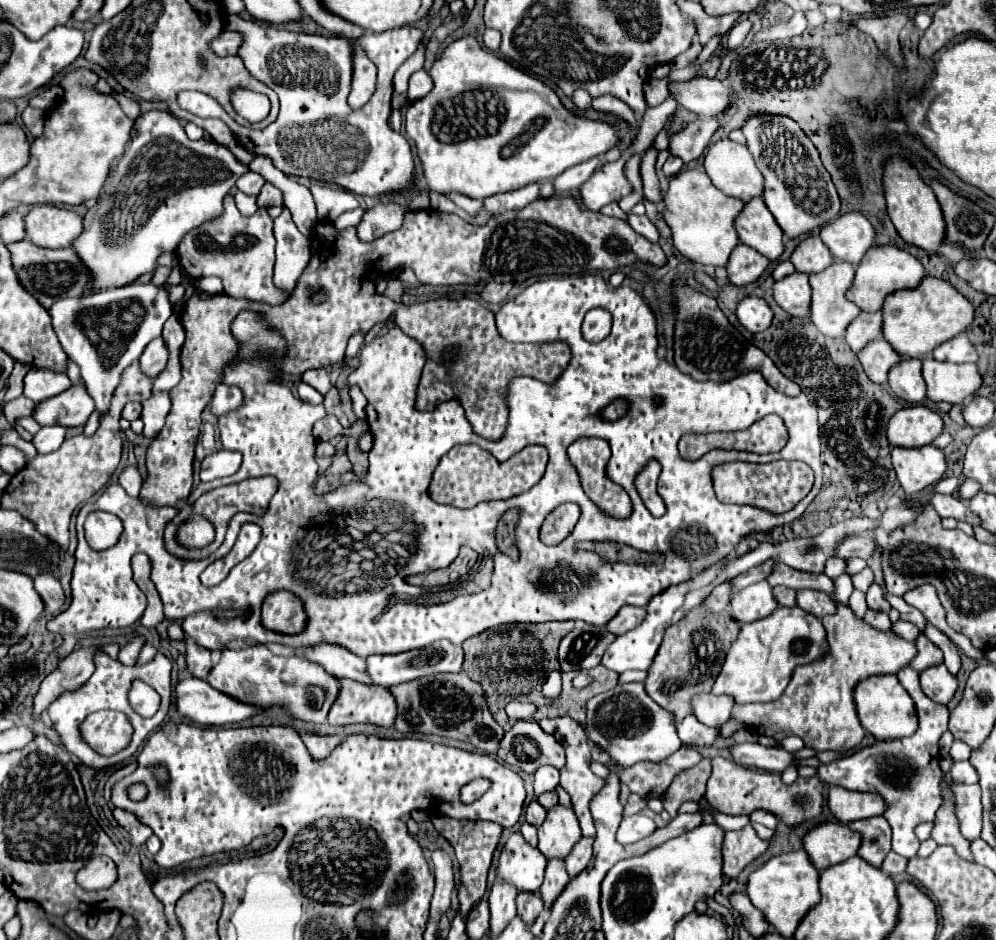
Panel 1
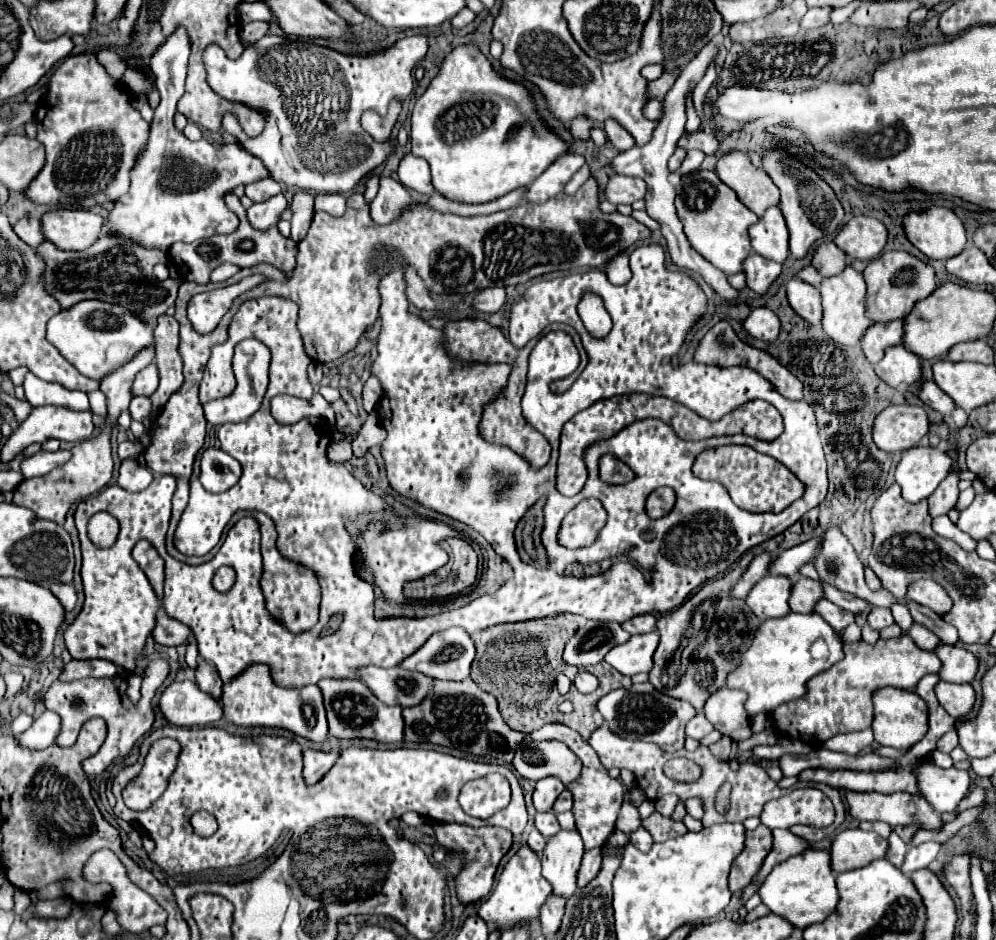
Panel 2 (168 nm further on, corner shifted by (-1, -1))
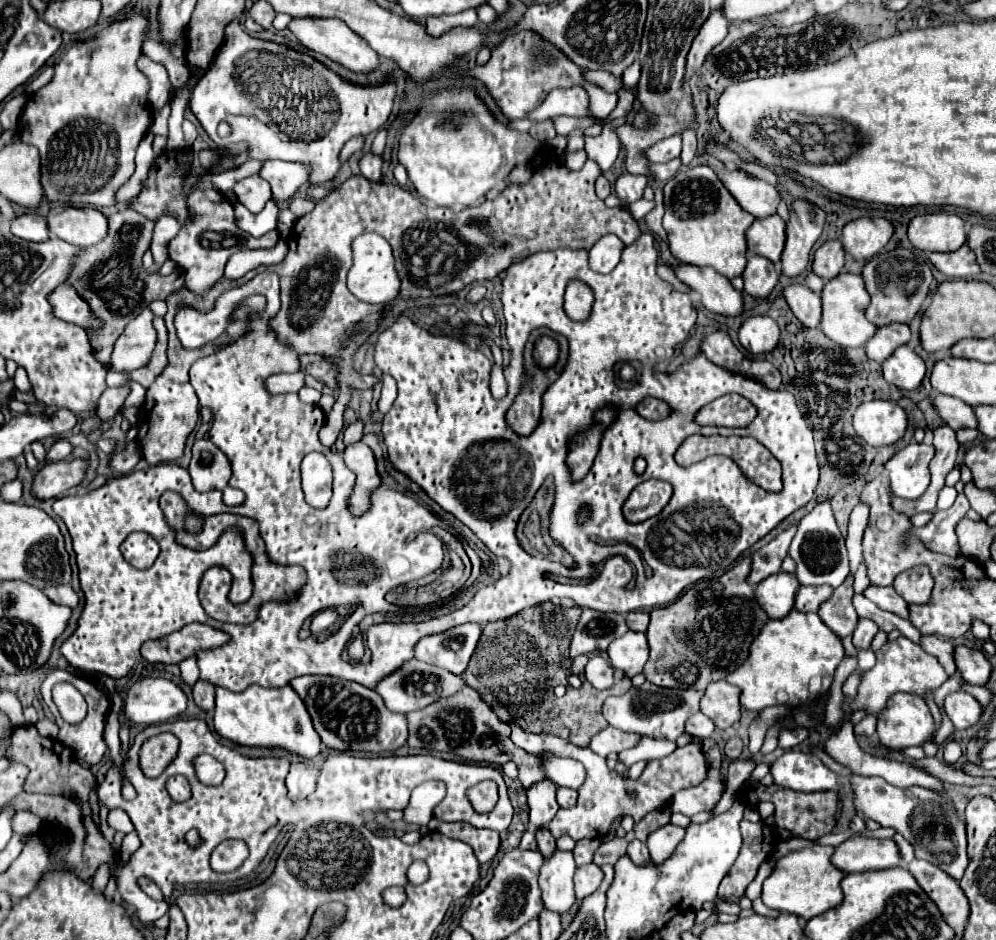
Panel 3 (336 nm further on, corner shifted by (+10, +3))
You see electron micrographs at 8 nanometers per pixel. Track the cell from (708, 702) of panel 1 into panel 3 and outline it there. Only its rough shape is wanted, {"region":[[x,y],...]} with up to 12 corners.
{"region":[[727,681],[705,689],[701,713],[719,729],[741,717],[739,689]]}

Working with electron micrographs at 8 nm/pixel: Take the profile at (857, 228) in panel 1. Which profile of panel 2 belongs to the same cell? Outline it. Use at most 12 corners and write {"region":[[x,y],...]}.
{"region":[[852,217],[834,237],[850,259],[872,261],[888,239],[874,217]]}

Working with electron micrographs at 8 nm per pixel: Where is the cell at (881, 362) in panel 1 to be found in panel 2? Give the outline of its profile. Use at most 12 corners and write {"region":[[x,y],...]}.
{"region":[[890,347],[874,365],[880,379],[902,389],[922,381],[920,357]]}

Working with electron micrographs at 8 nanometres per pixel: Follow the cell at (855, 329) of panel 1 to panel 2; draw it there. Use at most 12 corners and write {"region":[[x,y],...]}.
{"region":[[876,323],[864,333],[862,351],[878,363],[888,347],[902,343],[904,323]]}

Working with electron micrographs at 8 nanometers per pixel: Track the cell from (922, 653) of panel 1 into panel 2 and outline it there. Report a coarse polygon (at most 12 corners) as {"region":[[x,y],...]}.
{"region":[[940,645],[940,677],[972,683],[980,659],[956,645]]}

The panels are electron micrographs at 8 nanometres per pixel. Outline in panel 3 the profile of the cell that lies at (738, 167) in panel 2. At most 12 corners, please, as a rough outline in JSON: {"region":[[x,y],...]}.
{"region":[[741,169],[723,185],[753,217],[773,215],[777,189]]}

